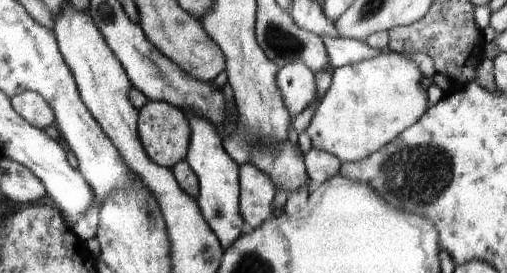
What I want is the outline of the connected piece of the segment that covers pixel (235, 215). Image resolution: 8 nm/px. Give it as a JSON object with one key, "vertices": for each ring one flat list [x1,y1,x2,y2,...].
{"vertices":[[186,113,186,117,191,129,191,139,189,139,189,151,185,160,199,179,197,205,199,205,201,215,211,231,217,235,221,247,226,249,247,231,239,205,239,166,227,155,222,139,211,121,207,121,199,115,193,115,193,113]]}

